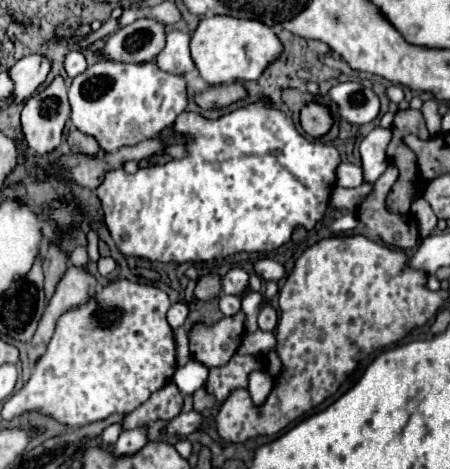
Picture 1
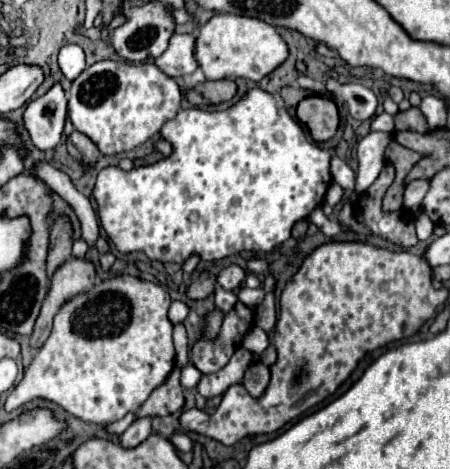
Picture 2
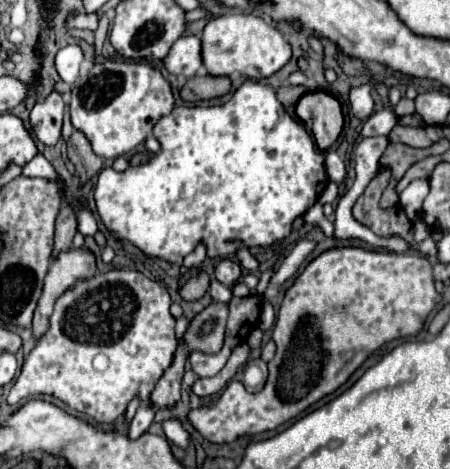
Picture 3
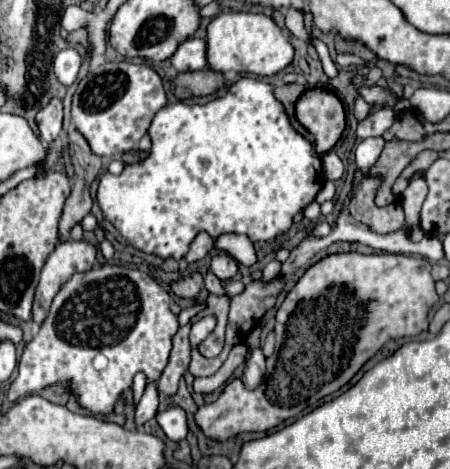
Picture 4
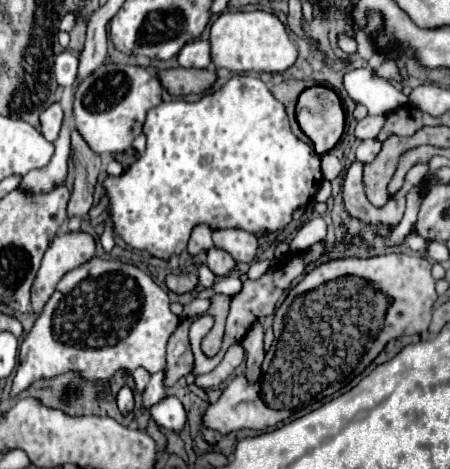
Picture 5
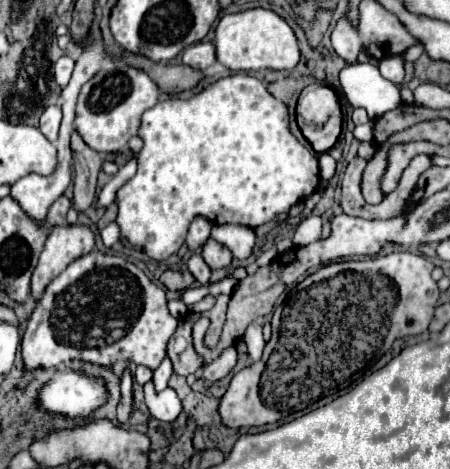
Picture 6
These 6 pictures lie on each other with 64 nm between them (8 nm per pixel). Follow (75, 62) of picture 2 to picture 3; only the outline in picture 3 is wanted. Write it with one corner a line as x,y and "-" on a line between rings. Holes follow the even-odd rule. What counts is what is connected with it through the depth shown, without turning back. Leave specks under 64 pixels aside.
70,44
70,46
62,48
62,50
56,54
56,70
58,70
60,78
62,78
66,84
74,84
74,82
78,80
82,60
84,60
82,50
80,50
80,46
76,46
76,44

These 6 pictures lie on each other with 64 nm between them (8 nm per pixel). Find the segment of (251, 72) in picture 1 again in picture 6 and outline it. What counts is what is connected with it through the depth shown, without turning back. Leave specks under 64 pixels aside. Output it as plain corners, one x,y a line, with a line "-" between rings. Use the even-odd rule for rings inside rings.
252,8
238,14
224,14
216,28
216,58
232,72
250,70
292,70
300,60
298,40
288,22
272,10

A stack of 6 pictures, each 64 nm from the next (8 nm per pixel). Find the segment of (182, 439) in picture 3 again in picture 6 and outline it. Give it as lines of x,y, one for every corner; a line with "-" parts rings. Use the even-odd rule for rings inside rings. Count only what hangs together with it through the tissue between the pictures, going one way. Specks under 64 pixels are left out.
152,380
144,384
144,402
150,414
162,422
174,422
182,412
182,402
176,396
176,392
172,388
164,388
162,392
156,392

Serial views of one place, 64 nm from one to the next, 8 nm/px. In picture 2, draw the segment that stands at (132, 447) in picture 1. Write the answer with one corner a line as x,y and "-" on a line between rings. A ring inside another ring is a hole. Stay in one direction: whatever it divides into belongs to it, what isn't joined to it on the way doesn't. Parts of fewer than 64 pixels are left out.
136,418
130,426
128,426
128,430
120,436
120,442
128,448
132,448
132,446
136,446
136,444
140,444
140,442
144,442
150,434
152,434
152,428
150,428
150,422
152,422
152,418

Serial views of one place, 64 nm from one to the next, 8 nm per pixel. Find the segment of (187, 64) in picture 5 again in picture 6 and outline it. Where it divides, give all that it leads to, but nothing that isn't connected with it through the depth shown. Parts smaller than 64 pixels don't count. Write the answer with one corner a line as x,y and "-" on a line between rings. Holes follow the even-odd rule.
198,42
198,44
192,44
190,48
184,50
182,62
184,62
186,66
192,66
192,68
204,72
208,66
212,66
212,64
216,62
214,44
212,44
212,42

